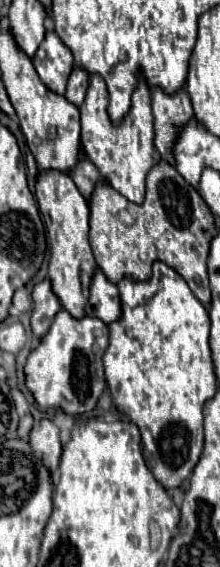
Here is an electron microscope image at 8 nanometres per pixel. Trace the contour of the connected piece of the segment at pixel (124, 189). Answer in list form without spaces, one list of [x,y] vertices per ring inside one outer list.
[[[90,75],[90,85],[86,91],[84,103],[80,109],[80,121],[82,121],[82,147],[86,149],[86,155],[94,165],[98,167],[100,175],[128,201],[142,203],[144,199],[144,183],[146,173],[152,167],[152,145],[148,139],[154,139],[154,115],[152,115],[152,103],[150,103],[150,87],[146,79],[140,75],[138,85],[132,93],[132,105],[126,117],[120,123],[112,123],[110,115],[106,111],[108,107],[108,91],[106,83],[100,75]]]

